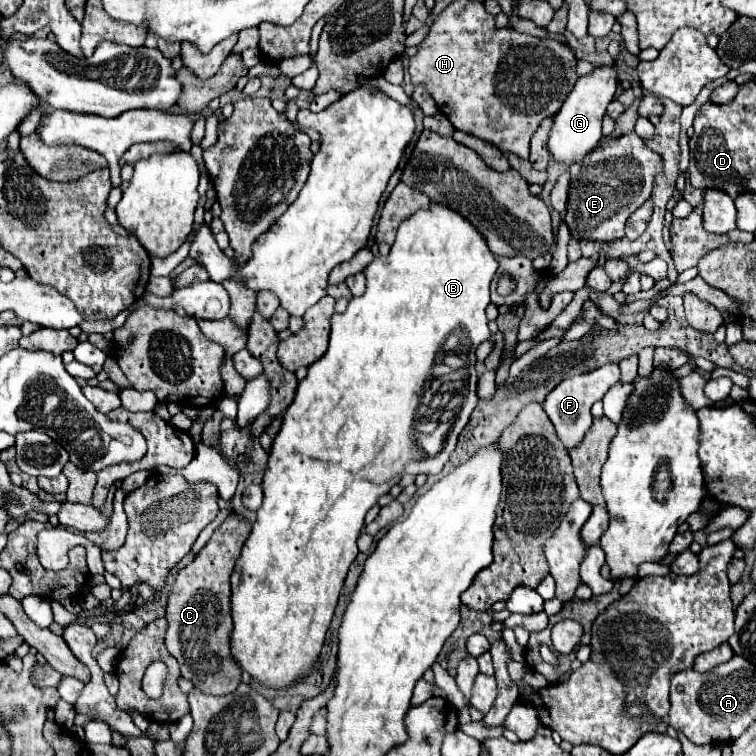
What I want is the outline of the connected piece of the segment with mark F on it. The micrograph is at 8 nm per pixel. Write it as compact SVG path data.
M604 365L604 367L600 367L596 371L590 371L586 375L568 377L568 379L560 381L556 385L556 389L552 389L552 393L548 393L542 407L544 407L546 415L550 417L550 421L554 423L556 433L558 433L558 437L564 443L566 449L574 449L574 447L578 447L582 443L584 435L588 433L588 429L592 425L592 415L590 415L592 403L600 401L606 395L606 391L614 383L618 383L618 379L620 379L618 365Z

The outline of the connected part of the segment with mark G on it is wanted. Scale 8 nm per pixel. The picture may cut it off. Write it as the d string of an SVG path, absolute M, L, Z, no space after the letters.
M614 65L594 67L592 73L578 77L578 81L572 87L572 91L568 93L562 109L558 111L556 123L550 131L548 147L550 147L554 161L572 165L572 163L582 161L584 155L588 155L594 149L594 145L602 137L602 117L604 117L608 103L612 101L612 97L616 93L616 87L618 87L618 73L616 73Z

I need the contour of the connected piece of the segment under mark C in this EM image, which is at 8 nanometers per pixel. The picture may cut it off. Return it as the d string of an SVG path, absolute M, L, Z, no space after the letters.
M230 515L214 531L196 559L178 571L178 577L168 591L166 649L180 663L182 677L190 679L202 693L228 695L234 693L240 683L242 671L230 655L230 571L240 557L250 529L252 525L246 519Z

